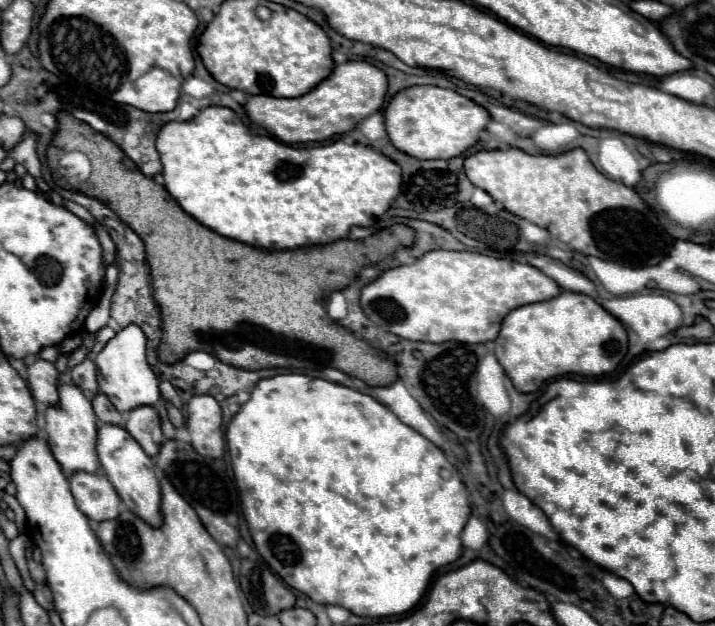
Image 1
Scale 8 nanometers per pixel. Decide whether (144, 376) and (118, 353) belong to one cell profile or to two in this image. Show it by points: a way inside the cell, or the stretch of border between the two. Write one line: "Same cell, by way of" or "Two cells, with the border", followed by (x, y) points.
Same cell, by way of (127, 366)

